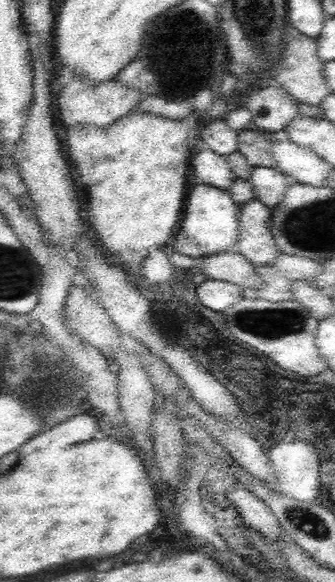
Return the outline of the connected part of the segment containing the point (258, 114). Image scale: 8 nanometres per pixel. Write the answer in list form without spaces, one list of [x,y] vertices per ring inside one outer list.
[[[268,82],[268,88],[254,88],[252,92],[244,94],[242,104],[252,112],[260,132],[282,132],[300,116],[298,100],[272,82]]]

